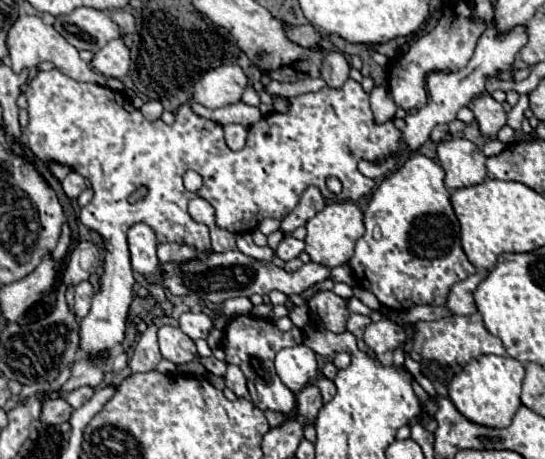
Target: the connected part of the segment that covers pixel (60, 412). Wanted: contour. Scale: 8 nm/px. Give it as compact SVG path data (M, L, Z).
M49 399L43 403L43 413L41 413L41 419L49 425L61 425L65 421L69 421L73 413L73 407L63 399Z

